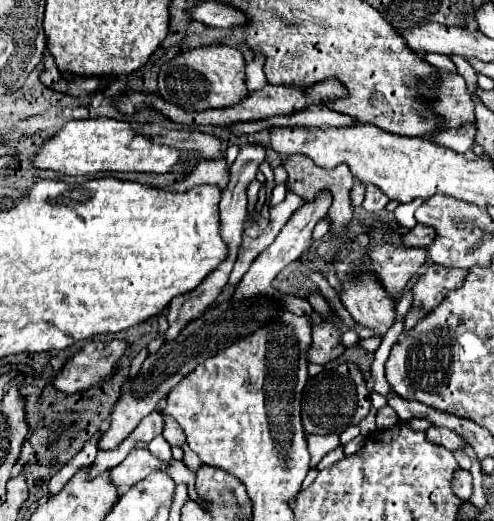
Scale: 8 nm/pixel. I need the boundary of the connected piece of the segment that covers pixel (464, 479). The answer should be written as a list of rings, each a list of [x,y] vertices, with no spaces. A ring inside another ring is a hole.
[[[458,469],[458,473],[454,475],[454,481],[452,481],[452,489],[462,501],[470,501],[470,495],[474,491],[472,489],[472,475],[464,469]]]

